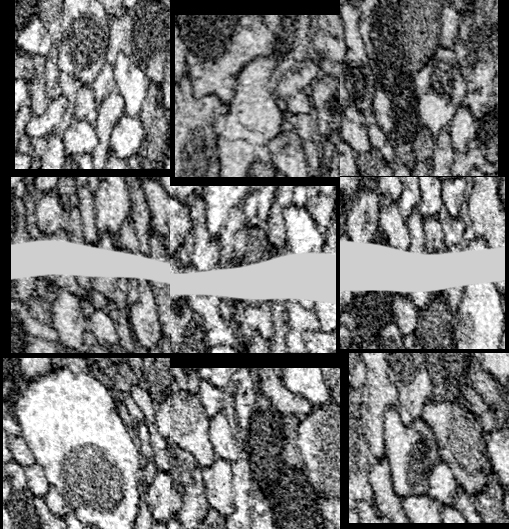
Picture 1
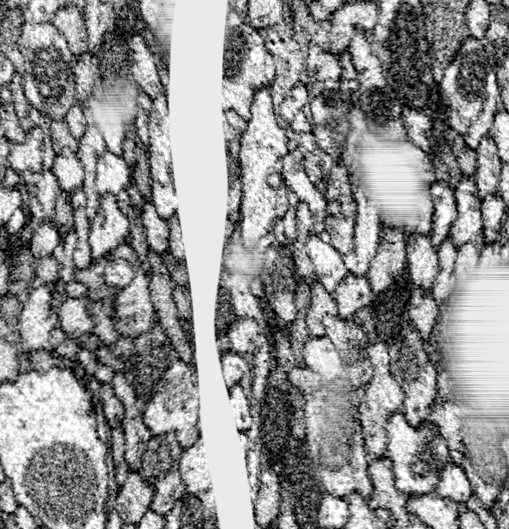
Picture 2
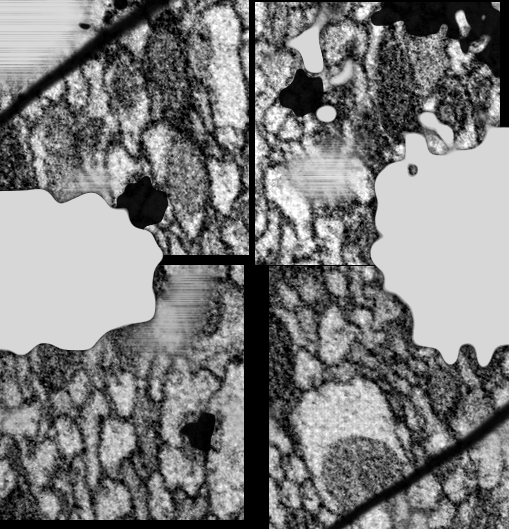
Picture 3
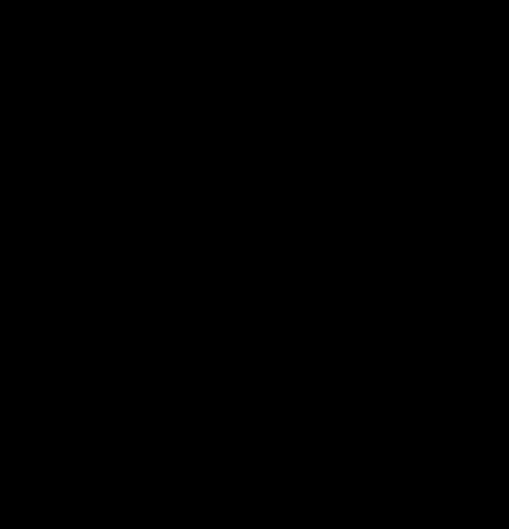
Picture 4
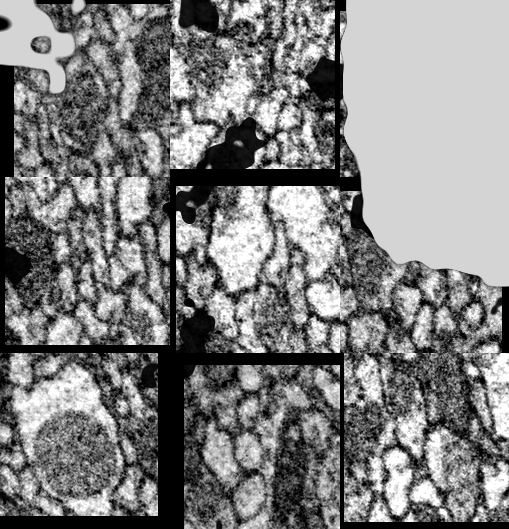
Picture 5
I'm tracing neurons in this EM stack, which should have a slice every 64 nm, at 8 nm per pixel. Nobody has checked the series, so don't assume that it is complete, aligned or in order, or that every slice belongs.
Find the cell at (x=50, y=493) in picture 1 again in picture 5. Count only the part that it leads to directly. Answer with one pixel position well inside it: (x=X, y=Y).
(x=52, y=507)

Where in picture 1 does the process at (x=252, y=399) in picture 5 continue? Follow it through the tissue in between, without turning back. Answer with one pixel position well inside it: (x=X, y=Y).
(x=211, y=397)

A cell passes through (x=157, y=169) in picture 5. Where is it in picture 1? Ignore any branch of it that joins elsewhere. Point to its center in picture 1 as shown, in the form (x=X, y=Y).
(x=132, y=83)

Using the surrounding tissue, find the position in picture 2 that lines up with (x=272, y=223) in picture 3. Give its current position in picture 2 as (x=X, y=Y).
(x=291, y=216)

